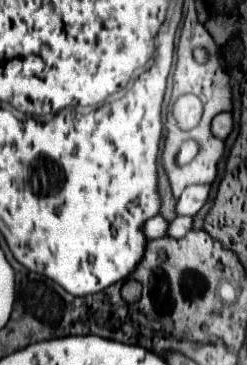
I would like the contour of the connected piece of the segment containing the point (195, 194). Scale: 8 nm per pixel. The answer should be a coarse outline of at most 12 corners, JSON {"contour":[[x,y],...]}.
{"contour":[[189,186],[177,198],[177,216],[201,210],[209,186]]}

